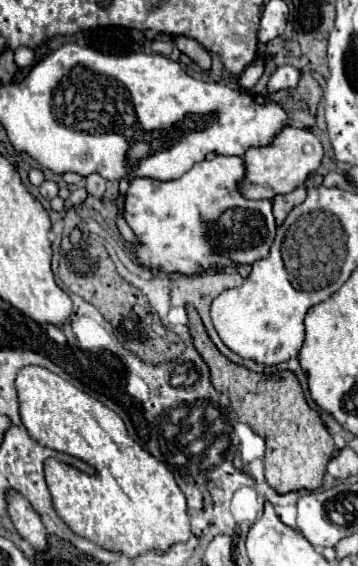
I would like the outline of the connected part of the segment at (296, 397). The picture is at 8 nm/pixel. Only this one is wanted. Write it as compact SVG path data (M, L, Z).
M186 305L188 311L188 327L194 339L194 347L202 355L202 359L210 367L210 379L216 379L220 383L220 391L230 399L230 405L238 419L254 429L264 441L266 441L266 457L264 457L264 471L268 485L280 493L292 493L292 491L316 491L322 487L322 479L326 475L328 461L336 455L336 445L332 441L332 435L324 427L322 419L314 409L308 407L302 387L294 373L290 373L290 379L270 379L258 373L252 373L226 357L216 349L216 345L210 341L200 315L192 305Z

